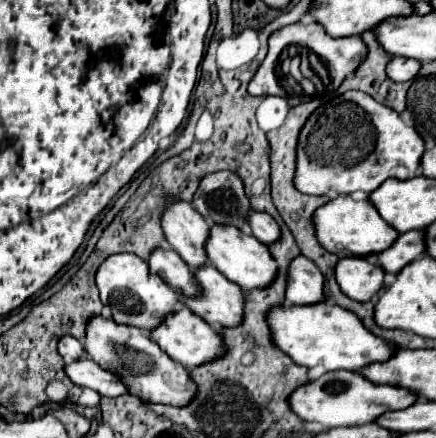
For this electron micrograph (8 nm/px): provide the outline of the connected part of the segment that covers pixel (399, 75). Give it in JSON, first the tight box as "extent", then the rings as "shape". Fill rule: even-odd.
{"extent":[387,56,419,82],"shape":[[[393,56],[387,64],[387,76],[393,82],[407,82],[413,76],[417,76],[419,72],[419,60],[411,60],[411,58],[403,58],[403,56]]]}

